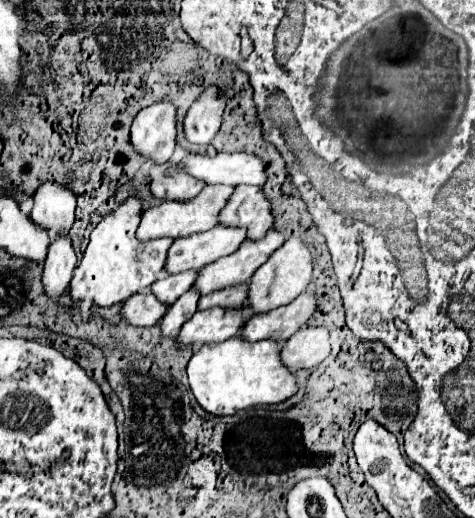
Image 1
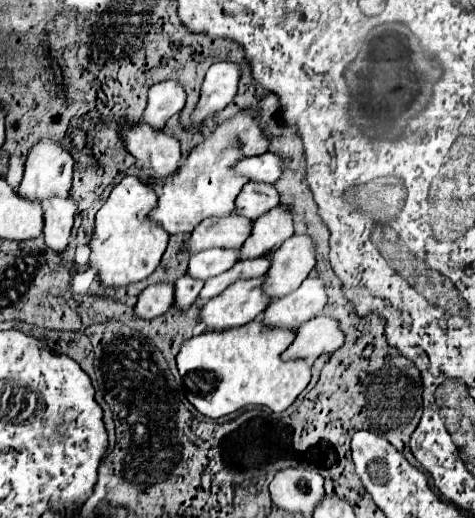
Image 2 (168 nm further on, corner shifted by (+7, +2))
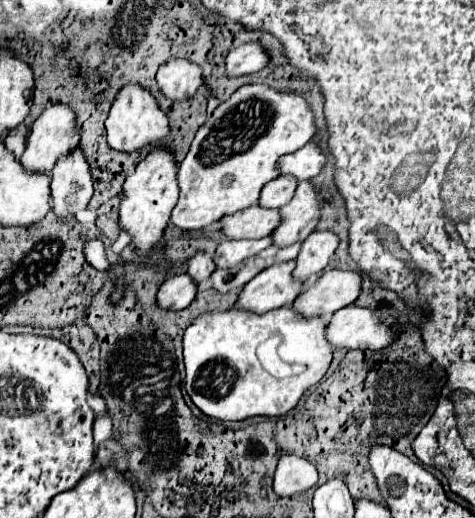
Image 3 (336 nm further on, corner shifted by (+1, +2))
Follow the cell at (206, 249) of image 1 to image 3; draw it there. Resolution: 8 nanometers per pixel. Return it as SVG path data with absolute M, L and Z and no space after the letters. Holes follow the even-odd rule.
M251 206L239 214L221 218L221 232L229 240L259 240L271 234L279 224L279 210Z

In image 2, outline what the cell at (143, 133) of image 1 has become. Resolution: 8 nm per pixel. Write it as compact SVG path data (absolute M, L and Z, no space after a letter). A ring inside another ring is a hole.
M163 80L151 86L149 102L141 120L163 130L169 116L177 114L185 106L185 88L179 80Z

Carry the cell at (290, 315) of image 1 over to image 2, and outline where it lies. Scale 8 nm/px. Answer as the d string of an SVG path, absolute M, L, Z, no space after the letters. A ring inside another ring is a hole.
M307 278L303 284L283 298L275 298L263 312L265 326L301 328L307 320L321 314L327 304L327 292L321 278Z

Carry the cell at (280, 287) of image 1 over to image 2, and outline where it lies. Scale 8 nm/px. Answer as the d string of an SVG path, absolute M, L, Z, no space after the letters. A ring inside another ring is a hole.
M291 236L271 254L273 266L265 274L265 294L285 296L301 286L315 266L315 242L309 236Z

